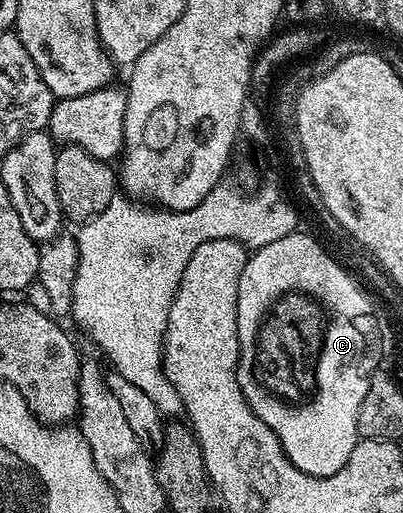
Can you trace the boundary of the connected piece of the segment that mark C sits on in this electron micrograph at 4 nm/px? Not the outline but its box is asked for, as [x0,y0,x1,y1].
[237,231,381,477]

